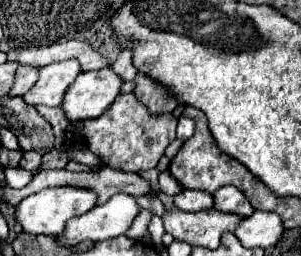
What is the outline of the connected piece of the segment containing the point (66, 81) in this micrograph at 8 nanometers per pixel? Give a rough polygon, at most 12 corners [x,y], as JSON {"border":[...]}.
{"border":[[75,59],[41,67],[23,95],[35,105],[59,107],[81,69]]}

